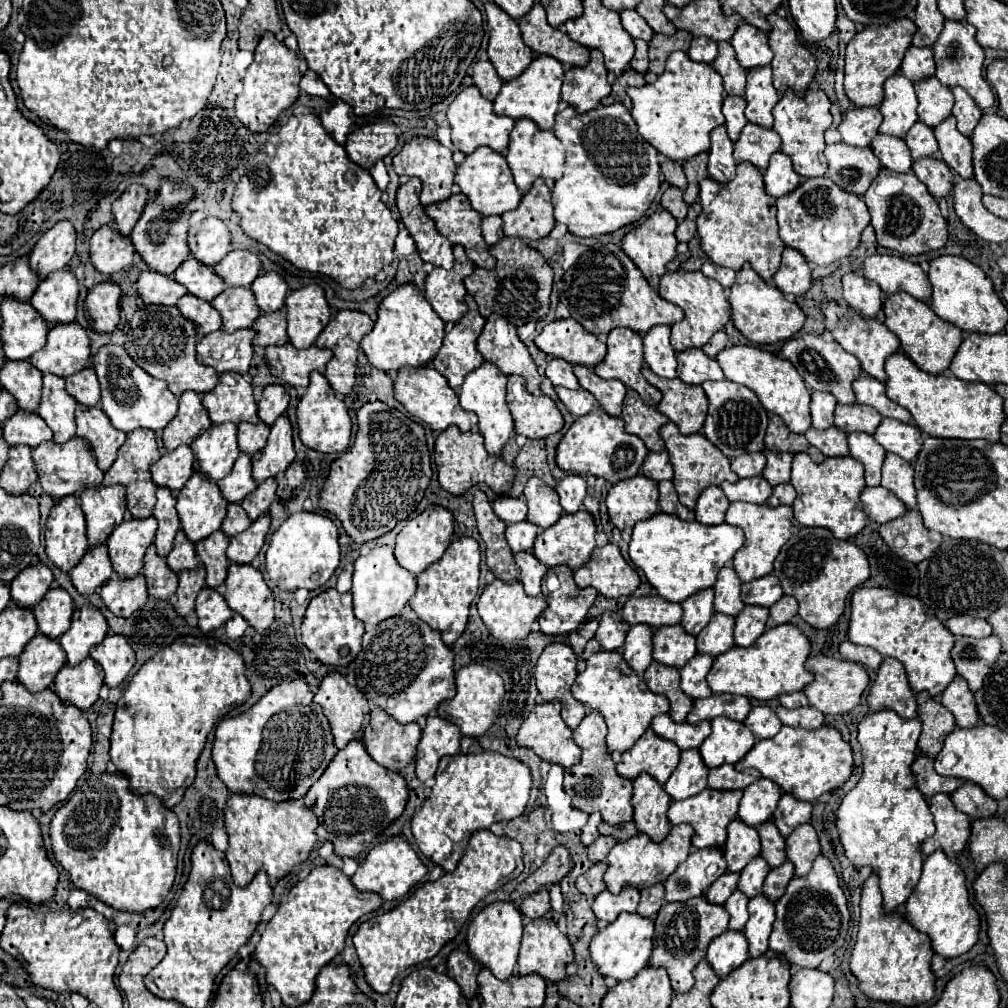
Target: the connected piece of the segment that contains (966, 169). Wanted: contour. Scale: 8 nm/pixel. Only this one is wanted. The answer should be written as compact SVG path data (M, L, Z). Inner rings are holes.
M948 116L940 126L934 128L934 136L940 146L942 160L962 178L972 178L972 144L970 138L956 128L956 118Z

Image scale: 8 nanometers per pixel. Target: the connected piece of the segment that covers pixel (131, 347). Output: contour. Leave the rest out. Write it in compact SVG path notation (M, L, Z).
M140 304L130 320L124 348L128 350L128 356L132 356L132 360L150 376L166 380L174 396L180 396L186 390L204 394L220 382L220 376L216 374L216 370L204 366L196 358L196 340L196 326L192 326L192 322L188 322L188 318L184 318L176 306L162 310L162 306Z

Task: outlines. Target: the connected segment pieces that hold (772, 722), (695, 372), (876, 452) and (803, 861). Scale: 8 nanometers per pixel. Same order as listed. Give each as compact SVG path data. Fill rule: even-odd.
M764 704L762 706L754 706L750 710L750 714L746 716L744 724L752 730L756 740L772 738L780 730L780 726L782 726L782 722L778 720L776 712L770 706L764 706Z
M700 348L678 352L678 378L688 384L702 384L706 380L722 380L724 374L716 358L708 358Z
M860 432L848 436L848 446L850 446L850 456L866 466L866 486L878 486L886 450L870 434L860 434Z
M812 824L798 826L786 838L786 854L788 854L788 860L794 862L794 866L796 866L796 876L808 874L808 870L812 868L812 862L820 854L818 834L812 828Z

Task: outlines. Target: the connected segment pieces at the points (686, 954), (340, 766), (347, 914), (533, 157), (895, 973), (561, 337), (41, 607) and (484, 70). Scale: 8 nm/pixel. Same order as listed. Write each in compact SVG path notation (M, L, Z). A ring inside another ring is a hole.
M704 894L700 898L690 898L688 902L668 902L660 908L656 916L656 934L654 934L654 952L650 966L664 966L672 980L672 988L686 992L694 986L692 970L704 960L708 944L728 928L728 912L724 904L712 904Z
M354 740L340 750L336 758L332 758L328 770L320 776L320 782L316 782L306 794L306 806L318 816L320 822L316 828L318 840L332 842L336 854L348 858L366 852L372 840L402 814L406 800L406 780L398 772L390 772L374 762L364 750L362 740Z
M334 866L312 868L304 880L290 888L288 900L278 906L256 944L256 960L266 966L266 980L280 992L282 1004L300 1006L312 998L320 968L342 952L350 926L360 916L378 910L380 904L378 894L356 890L352 880Z
M516 122L512 134L510 134L510 144L506 150L506 162L514 174L514 182L522 194L526 194L532 186L532 182L540 178L558 178L558 168L564 162L564 146L562 142L554 136L552 130L536 130L536 122Z
M870 874L868 880L862 884L862 900L860 900L860 930L858 930L858 942L852 950L850 958L850 970L858 978L864 994L874 1000L886 1000L886 1002L896 1002L896 1004L906 1004L906 1006L916 1006L922 1002L928 1002L934 996L934 974L930 970L932 964L932 942L928 934L916 930L902 912L884 912L882 906L882 894L880 894L880 882L876 874Z
M562 318L546 324L534 342L548 356L590 368L602 362L606 354L606 344L598 336L588 334L588 330L584 330L584 326L574 318Z
M50 588L48 594L34 606L34 616L42 634L58 638L62 636L72 620L74 602L64 588Z
M478 60L474 62L474 84L480 88L482 96L488 100L494 100L500 92L502 78L496 74L490 60Z

